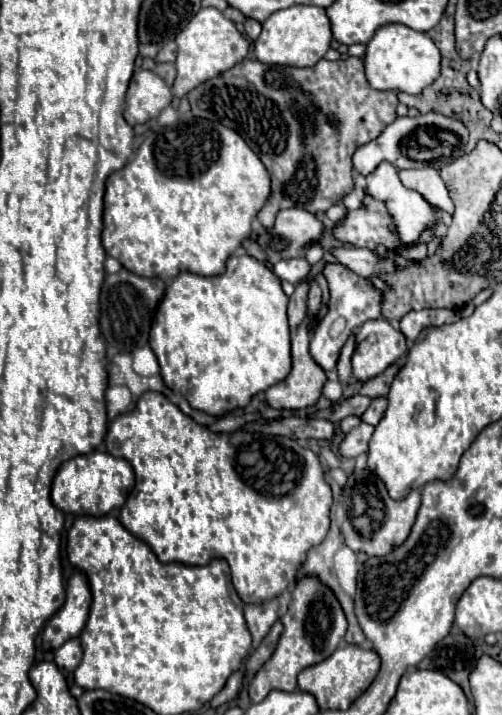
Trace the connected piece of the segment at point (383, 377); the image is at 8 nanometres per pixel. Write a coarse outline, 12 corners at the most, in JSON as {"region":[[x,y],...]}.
{"region":[[391,365],[381,375],[365,381],[361,395],[371,399],[387,397],[399,365]]}

